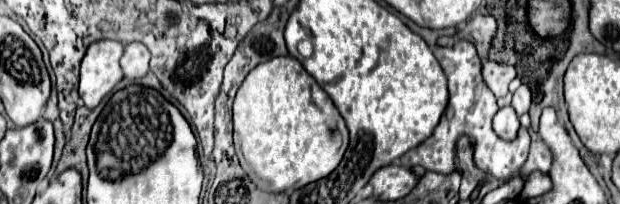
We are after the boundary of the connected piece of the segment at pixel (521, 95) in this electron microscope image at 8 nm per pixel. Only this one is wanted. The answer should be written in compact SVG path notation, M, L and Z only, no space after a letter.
M520 85L512 97L512 107L516 109L518 115L524 115L530 109L530 101L532 101L530 89L526 85Z

